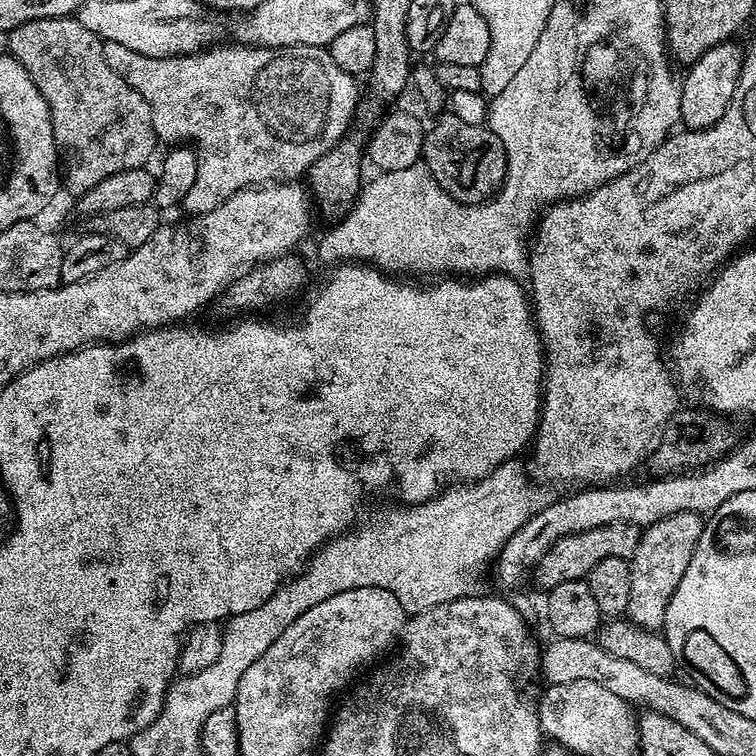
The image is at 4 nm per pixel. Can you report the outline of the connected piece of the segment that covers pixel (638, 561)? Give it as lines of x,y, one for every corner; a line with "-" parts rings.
679,512
641,531
638,550
630,561
630,602
626,616
631,623
645,630
663,629
666,606
670,606
670,598
674,590
678,590
678,582
682,582
686,566
690,566
690,558
694,558
694,550
703,529
701,513

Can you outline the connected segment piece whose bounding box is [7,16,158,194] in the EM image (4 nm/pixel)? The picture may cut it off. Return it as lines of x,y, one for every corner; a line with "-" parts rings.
44,16
40,20
28,20
12,29
8,35
8,49
17,62
30,74
34,86
42,94
52,119
52,136
62,157
62,180
75,194
88,192
98,182
118,174
122,170
143,168
149,162
152,151
158,147
156,131
150,118
150,106
126,82
121,72
116,72
110,62
106,62
104,41
96,36
82,22
72,16

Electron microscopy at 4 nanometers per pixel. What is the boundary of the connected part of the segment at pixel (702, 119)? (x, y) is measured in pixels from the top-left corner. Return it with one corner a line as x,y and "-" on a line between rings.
725,42
706,50
695,64
683,73
680,86
680,119
685,129
700,132
714,126
730,106
734,90
738,86
740,72
744,69
745,49
739,48
736,42

